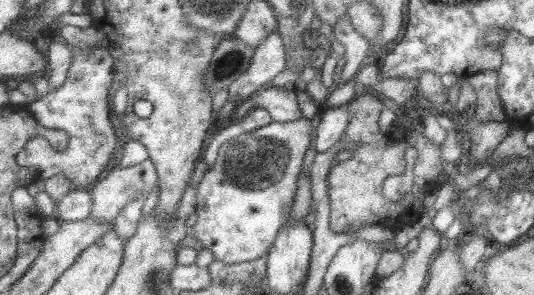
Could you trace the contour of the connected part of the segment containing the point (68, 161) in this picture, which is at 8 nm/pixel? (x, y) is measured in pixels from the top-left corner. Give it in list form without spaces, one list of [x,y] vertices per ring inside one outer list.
[[[96,47],[88,53],[75,51],[75,63],[63,90],[50,92],[31,104],[31,111],[41,120],[41,124],[51,129],[64,129],[71,134],[68,148],[57,151],[49,139],[37,135],[31,139],[31,147],[19,153],[17,163],[37,168],[40,179],[47,180],[65,174],[72,179],[75,189],[91,189],[100,181],[99,177],[109,167],[119,147],[119,137],[111,121],[114,105],[109,97],[113,83],[116,82],[113,71],[117,61],[106,47]]]

